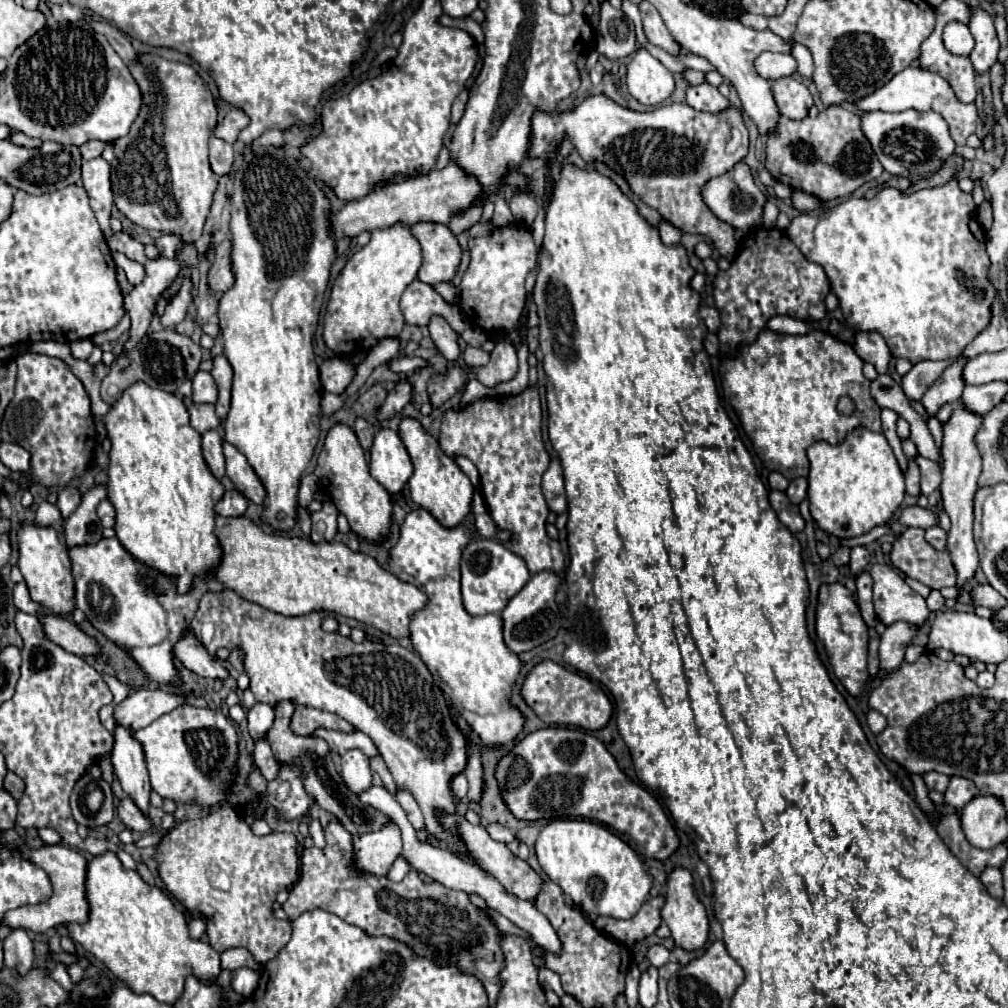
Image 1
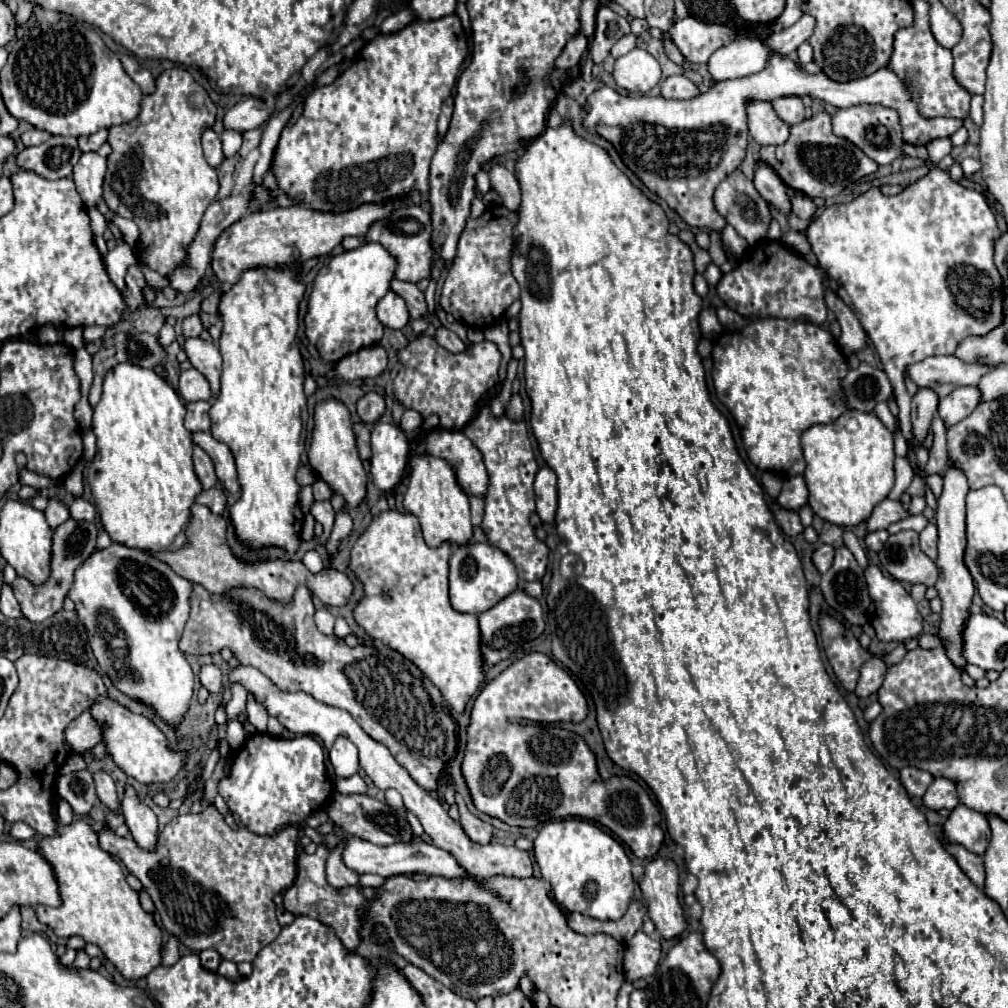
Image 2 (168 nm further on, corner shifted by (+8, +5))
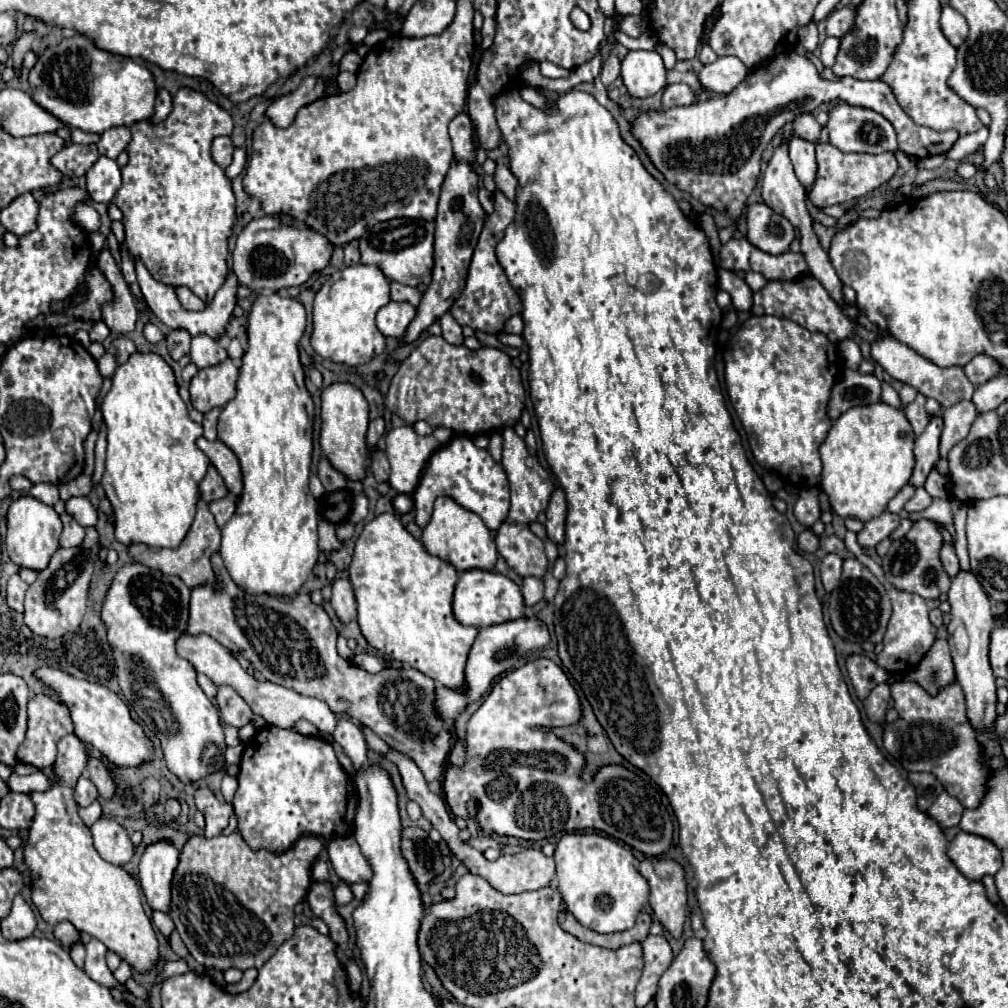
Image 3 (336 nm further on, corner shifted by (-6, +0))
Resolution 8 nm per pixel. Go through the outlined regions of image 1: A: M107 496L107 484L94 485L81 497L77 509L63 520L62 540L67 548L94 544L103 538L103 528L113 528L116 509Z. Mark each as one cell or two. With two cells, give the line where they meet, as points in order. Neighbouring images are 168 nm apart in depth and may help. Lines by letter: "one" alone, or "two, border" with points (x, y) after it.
A: two, border (106, 498), (96, 507), (96, 514), (103, 527)

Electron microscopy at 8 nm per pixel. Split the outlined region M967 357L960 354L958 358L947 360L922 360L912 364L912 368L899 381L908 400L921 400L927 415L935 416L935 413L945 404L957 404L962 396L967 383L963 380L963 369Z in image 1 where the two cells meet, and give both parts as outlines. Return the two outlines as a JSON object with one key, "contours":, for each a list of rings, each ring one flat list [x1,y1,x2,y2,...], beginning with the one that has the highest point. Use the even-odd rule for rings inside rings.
{"contours":[[[960,354,922,396,921,403,927,411,927,415,935,416,942,405,958,403,963,389,967,385,963,380,963,369,966,362,967,357]],[[922,360,912,364,912,368,899,381,908,400,921,400,929,387,942,376,942,372,953,363,947,360]]]}

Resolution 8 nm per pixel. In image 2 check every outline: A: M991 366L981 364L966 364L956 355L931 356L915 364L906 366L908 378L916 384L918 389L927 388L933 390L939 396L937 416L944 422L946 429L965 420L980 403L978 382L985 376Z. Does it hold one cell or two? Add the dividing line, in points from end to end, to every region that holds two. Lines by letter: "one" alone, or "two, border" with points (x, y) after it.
A: two, border (976, 387), (974, 385), (961, 385), (955, 387), (939, 399)

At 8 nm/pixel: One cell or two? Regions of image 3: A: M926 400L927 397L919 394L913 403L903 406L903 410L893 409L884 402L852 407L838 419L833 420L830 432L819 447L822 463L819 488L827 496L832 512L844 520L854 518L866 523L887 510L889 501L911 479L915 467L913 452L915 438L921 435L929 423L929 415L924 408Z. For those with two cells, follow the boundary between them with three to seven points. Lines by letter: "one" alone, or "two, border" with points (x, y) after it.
A: two, border (903, 410), (903, 415), (915, 437)

